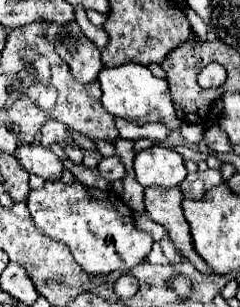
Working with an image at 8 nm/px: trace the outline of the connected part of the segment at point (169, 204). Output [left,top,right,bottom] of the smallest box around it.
[145,187,209,273]

